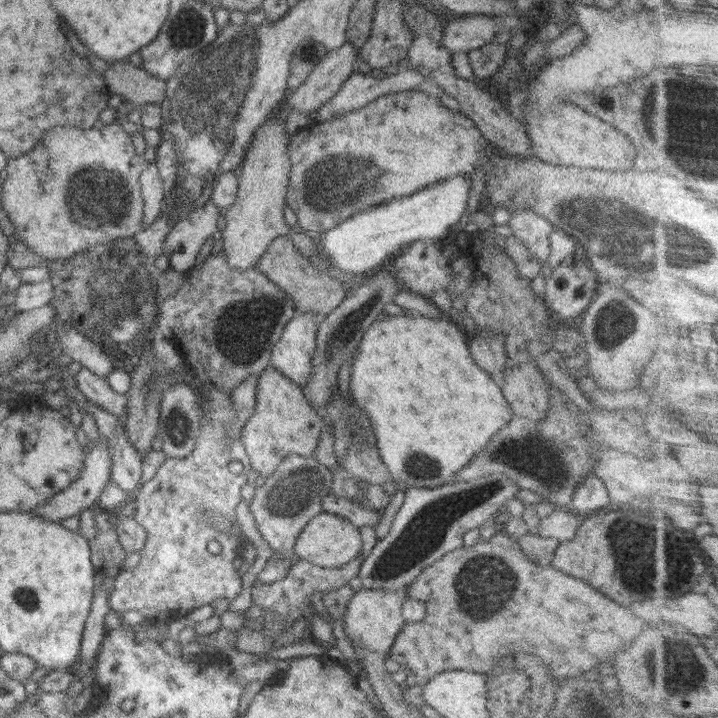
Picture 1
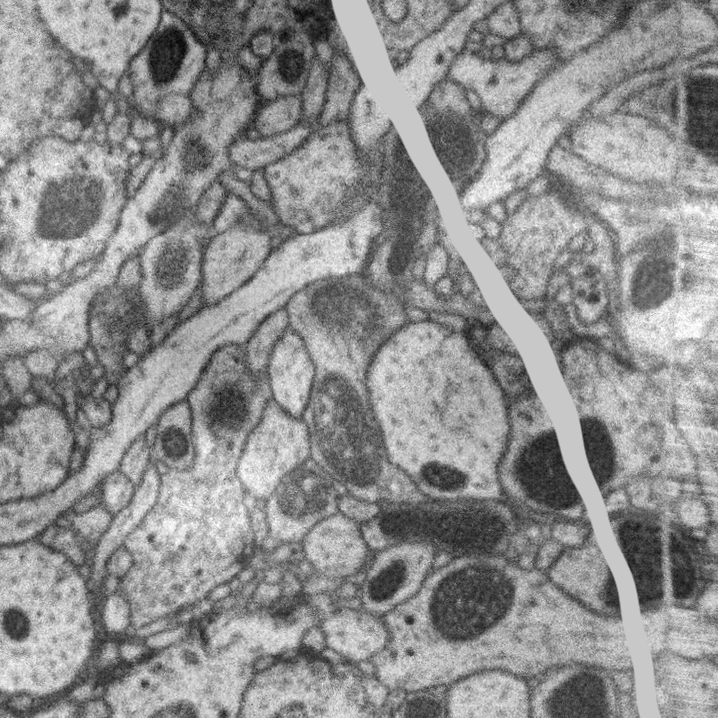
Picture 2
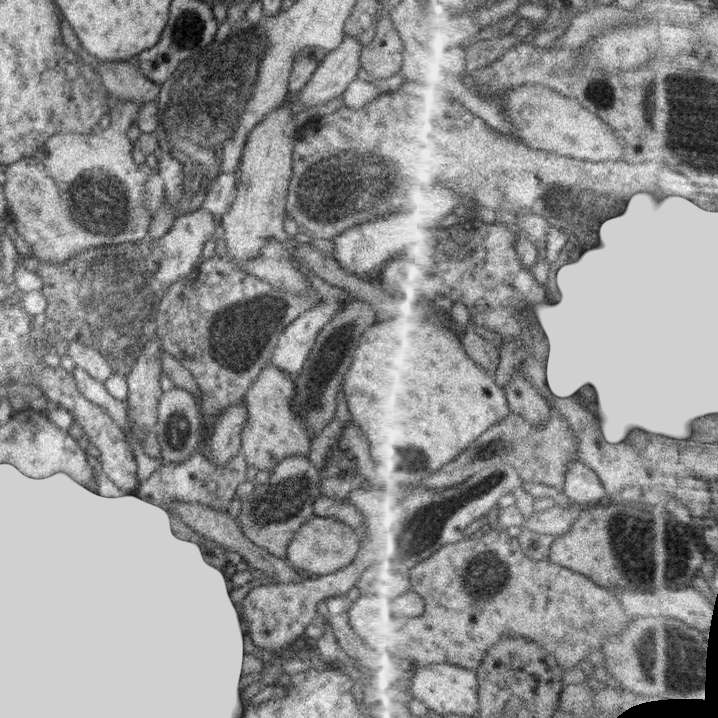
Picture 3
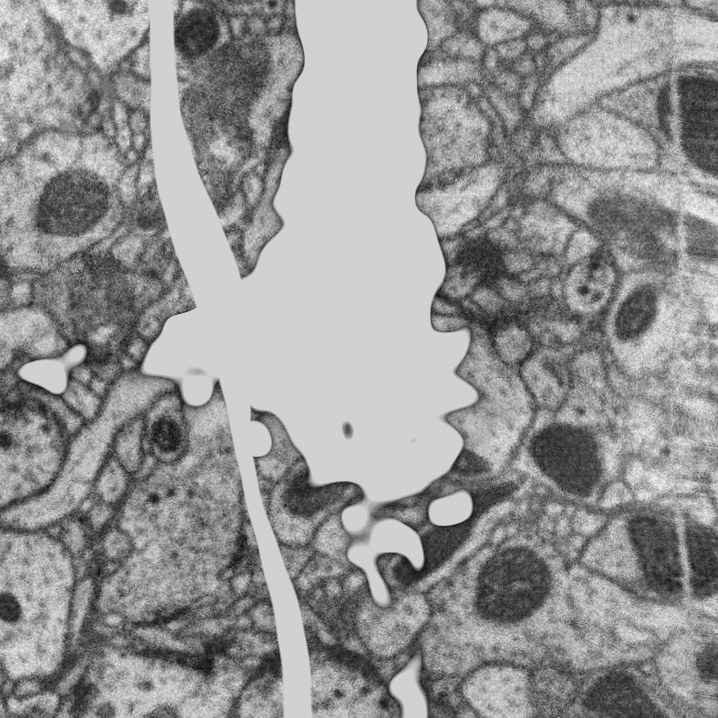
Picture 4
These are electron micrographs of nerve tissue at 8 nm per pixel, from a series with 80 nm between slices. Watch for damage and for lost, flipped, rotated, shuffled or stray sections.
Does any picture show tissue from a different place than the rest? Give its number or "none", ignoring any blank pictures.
none

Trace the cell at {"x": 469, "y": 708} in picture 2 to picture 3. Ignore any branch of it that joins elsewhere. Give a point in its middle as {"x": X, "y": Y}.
{"x": 445, "y": 689}

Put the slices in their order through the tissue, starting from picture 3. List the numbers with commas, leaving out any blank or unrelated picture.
3, 1, 4, 2

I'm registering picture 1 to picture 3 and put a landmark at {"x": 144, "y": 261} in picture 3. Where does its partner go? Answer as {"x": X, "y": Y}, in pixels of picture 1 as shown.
{"x": 144, "y": 256}

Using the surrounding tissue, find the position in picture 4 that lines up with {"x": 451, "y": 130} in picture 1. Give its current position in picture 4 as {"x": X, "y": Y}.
{"x": 474, "y": 125}

